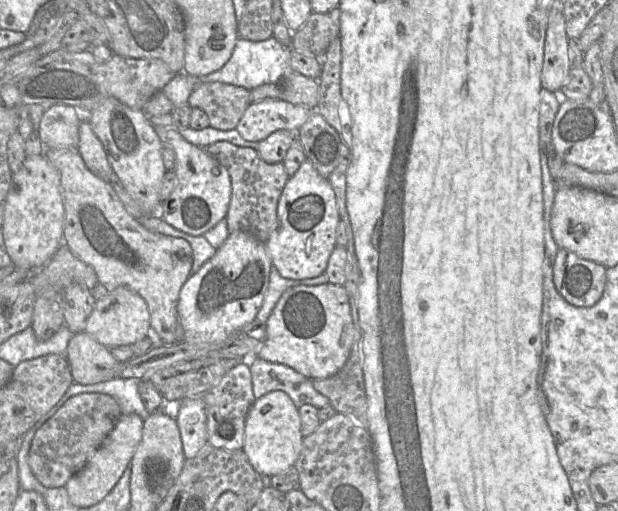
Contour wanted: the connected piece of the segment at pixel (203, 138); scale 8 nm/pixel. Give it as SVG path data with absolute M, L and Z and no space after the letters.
M208 126L202 130L195 130L190 127L177 128L179 133L190 143L205 148L217 141L227 141L241 147L259 149L260 142L245 140L240 133L234 130L219 130Z

